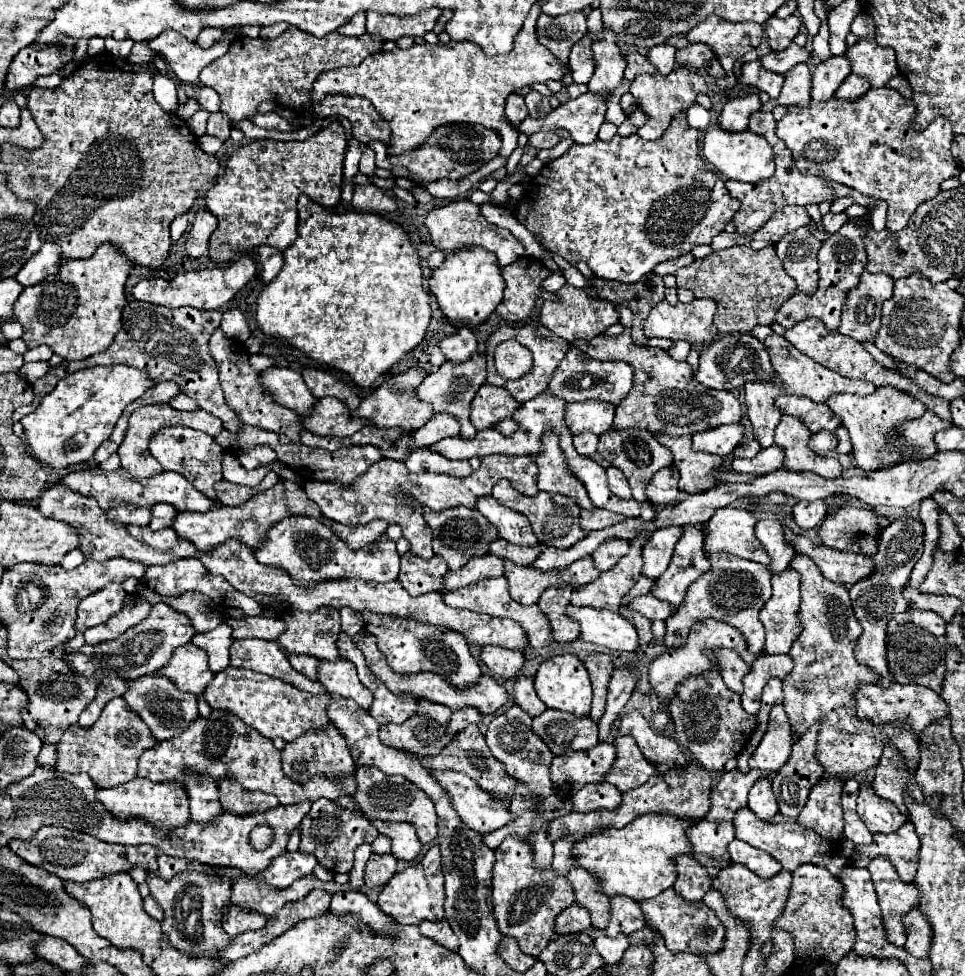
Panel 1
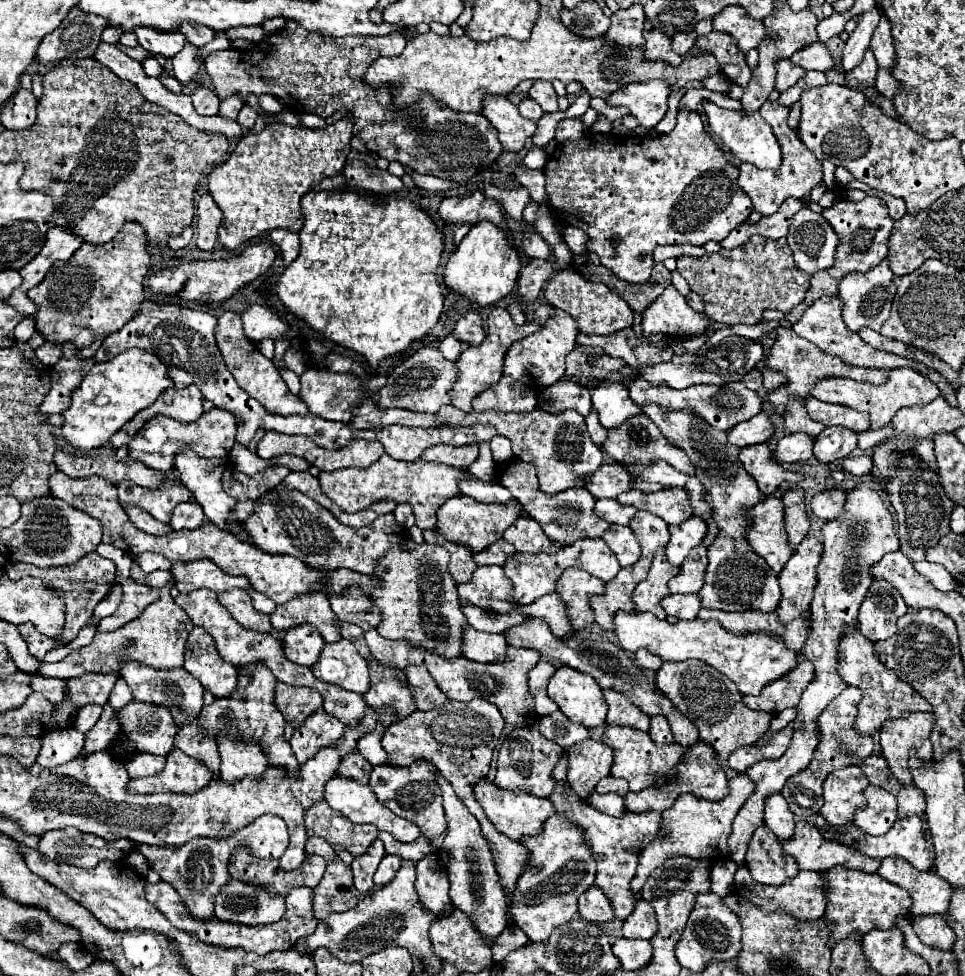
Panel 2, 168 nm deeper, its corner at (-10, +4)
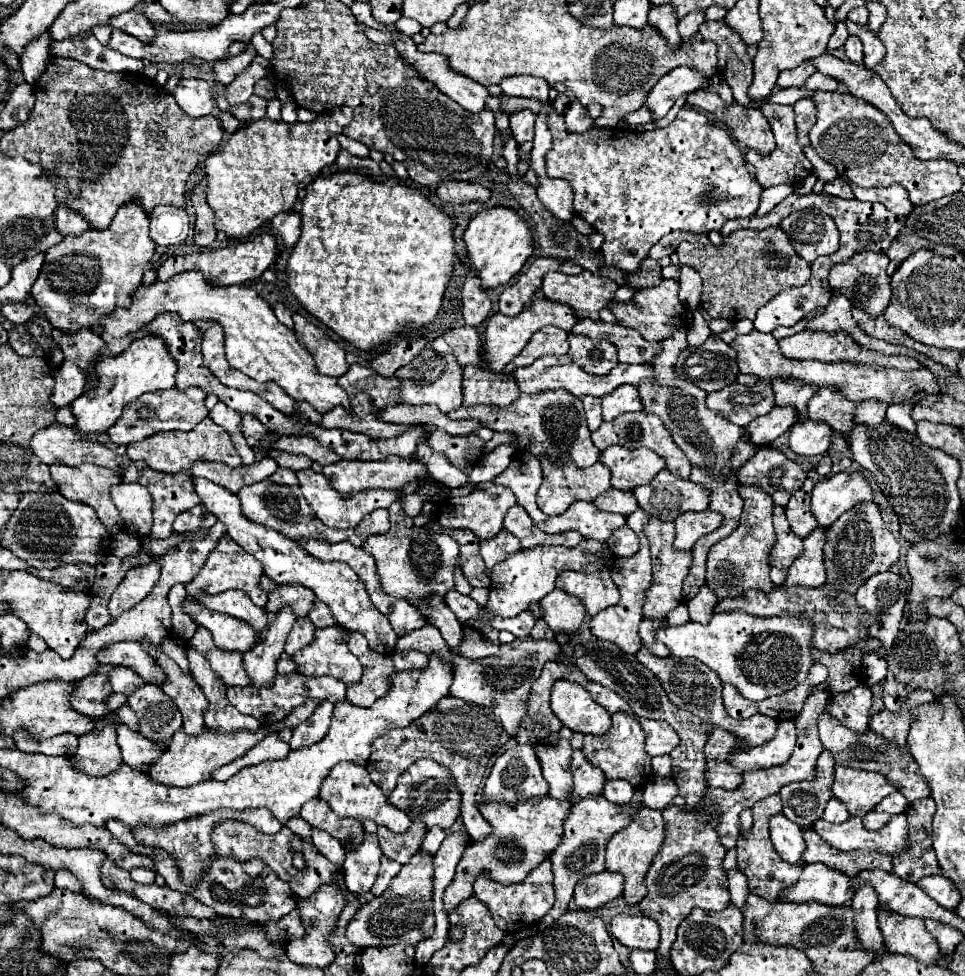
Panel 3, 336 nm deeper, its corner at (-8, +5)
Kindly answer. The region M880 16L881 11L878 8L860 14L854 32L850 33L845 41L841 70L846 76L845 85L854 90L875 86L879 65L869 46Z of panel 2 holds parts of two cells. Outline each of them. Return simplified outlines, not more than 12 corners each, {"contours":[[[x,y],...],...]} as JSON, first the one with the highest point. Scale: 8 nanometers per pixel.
{"contours":[[[881,11],[860,14],[845,41],[841,70],[855,69],[870,46]],[[870,48],[855,69],[845,74],[845,85],[862,90],[875,86],[879,65]]]}

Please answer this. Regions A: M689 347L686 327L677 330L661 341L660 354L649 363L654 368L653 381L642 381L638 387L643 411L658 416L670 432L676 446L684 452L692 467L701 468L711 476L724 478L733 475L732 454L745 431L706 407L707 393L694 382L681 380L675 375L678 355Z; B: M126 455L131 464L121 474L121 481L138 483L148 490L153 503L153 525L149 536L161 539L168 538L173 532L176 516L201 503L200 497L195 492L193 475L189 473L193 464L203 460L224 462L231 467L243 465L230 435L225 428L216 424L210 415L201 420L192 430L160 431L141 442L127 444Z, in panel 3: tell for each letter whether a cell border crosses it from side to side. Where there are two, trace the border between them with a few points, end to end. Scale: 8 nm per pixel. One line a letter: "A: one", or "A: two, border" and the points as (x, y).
A: one
B: two, border (131, 461), (142, 460), (153, 469), (168, 473), (176, 471), (188, 472)

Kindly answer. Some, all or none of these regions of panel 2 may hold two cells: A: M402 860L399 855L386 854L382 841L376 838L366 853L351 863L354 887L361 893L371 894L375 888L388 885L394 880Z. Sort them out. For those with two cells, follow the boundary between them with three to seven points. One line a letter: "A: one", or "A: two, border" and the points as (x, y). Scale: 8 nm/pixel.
A: two, border (387, 854), (379, 861), (373, 875), (372, 880), (375, 887)

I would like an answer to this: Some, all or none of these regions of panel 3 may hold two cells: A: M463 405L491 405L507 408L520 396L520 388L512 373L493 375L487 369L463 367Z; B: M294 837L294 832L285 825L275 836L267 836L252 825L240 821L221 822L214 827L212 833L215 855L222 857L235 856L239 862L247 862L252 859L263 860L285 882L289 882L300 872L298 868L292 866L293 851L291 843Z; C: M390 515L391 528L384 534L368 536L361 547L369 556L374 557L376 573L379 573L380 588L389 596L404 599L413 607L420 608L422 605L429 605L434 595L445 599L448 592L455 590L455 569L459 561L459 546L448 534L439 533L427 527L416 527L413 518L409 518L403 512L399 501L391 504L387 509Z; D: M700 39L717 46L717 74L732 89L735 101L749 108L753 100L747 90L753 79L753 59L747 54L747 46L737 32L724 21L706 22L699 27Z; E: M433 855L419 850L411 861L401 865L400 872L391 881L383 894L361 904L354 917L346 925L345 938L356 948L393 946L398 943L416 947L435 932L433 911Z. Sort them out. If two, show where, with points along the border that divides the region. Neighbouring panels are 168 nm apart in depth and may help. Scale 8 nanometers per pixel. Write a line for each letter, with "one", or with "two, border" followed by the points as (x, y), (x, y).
A: one
B: one
C: one
D: one
E: one

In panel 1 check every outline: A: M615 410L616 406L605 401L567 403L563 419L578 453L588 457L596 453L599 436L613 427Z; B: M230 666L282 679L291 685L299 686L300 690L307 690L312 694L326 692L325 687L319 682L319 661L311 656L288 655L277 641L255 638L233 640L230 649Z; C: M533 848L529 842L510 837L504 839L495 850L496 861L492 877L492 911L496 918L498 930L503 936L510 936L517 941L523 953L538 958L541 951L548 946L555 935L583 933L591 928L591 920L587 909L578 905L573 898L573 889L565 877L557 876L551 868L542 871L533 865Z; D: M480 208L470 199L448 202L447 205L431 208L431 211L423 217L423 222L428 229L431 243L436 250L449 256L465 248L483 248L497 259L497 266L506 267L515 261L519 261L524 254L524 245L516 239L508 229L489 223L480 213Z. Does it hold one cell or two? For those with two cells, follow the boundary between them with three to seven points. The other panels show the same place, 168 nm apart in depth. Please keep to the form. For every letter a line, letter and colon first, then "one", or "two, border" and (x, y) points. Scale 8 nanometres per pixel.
A: two, border (599, 435), (594, 432), (584, 431), (573, 436)
B: two, border (288, 655), (287, 659), (298, 672), (318, 682)
C: two, border (575, 902), (566, 906), (555, 917), (553, 931), (556, 934)
D: one

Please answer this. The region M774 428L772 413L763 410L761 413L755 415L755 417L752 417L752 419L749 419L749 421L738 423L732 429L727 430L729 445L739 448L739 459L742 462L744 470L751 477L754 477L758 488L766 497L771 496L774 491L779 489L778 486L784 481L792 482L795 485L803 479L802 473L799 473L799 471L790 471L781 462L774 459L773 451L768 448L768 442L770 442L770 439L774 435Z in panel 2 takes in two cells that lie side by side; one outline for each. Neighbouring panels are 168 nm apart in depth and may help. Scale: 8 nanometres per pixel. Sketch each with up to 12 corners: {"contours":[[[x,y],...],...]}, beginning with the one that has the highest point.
{"contours":[[[761,413],[727,430],[729,445],[768,444],[772,413]],[[768,444],[739,449],[744,470],[764,496],[803,479],[773,457]]]}

